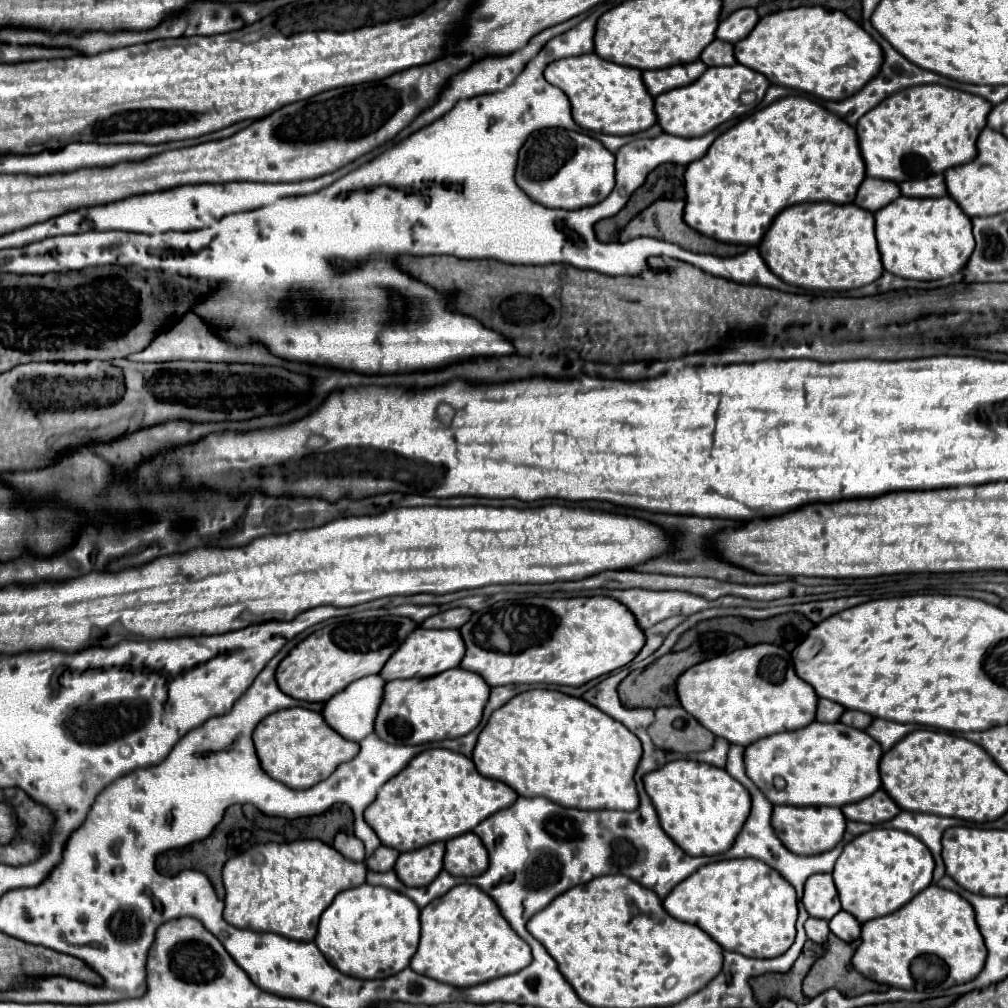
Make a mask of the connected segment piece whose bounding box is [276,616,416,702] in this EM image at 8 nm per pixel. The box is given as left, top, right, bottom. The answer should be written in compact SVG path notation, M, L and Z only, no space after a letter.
M400 616L328 624L296 644L290 654L280 662L276 670L278 688L296 700L326 702L354 680L378 674L386 660L414 628L416 624L410 618Z

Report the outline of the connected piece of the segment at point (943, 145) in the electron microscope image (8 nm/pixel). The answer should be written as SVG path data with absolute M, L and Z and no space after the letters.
M940 84L910 86L892 94L856 124L866 174L884 180L892 176L892 182L900 184L970 162L976 156L976 140L990 110L988 100Z

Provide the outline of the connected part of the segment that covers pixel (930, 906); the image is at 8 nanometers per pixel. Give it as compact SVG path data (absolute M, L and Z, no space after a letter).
M936 884L924 888L918 896L914 896L914 900L910 900L900 910L864 922L860 940L862 942L856 948L852 958L854 968L862 976L874 982L888 984L894 988L904 988L904 990L920 990L920 992L946 990L956 984L970 982L984 968L984 960L986 960L986 946L974 918L974 908L960 894L940 888Z

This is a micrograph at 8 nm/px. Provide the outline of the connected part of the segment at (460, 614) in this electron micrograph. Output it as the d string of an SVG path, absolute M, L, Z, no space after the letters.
M450 608L442 614L428 618L422 624L422 628L460 628L468 620L470 614L472 614L470 608Z

